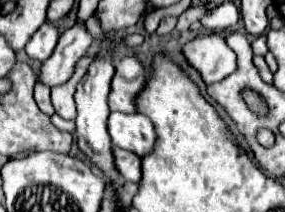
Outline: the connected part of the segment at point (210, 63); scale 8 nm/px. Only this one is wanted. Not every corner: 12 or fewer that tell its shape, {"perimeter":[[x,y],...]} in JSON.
{"perimeter":[[217,33],[189,41],[183,53],[207,85],[237,69]]}

